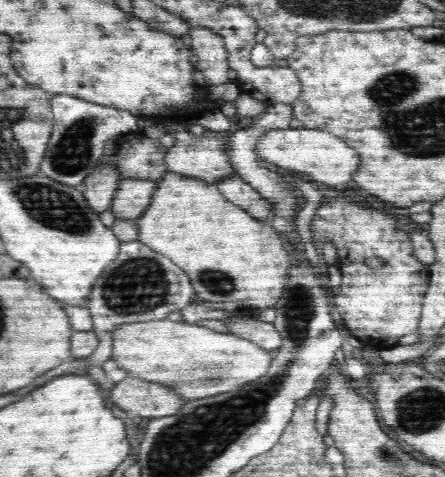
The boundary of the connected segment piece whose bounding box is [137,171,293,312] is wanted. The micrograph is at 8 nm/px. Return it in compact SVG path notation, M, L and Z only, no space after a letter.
M172 171L164 172L155 190L148 210L137 221L137 239L140 242L156 252L166 254L174 264L178 264L188 275L200 301L220 302L220 304L242 302L245 310L260 308L260 312L266 308L274 308L274 304L286 288L293 260L271 224L267 222L260 224L254 216L231 204L220 193L216 183L210 184L202 178Z

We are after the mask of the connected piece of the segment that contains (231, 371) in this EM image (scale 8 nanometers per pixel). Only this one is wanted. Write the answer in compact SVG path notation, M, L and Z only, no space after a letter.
M171 319L149 320L148 322L133 322L122 324L112 332L111 362L127 372L132 379L145 380L148 383L163 384L179 398L186 401L205 399L209 396L230 392L239 386L255 381L269 372L272 353L253 342L236 337L232 334L220 334L208 328L188 324L186 321Z

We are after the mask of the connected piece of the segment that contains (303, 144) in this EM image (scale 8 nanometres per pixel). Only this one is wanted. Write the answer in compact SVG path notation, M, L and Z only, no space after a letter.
M304 127L264 131L256 140L255 152L259 160L272 162L290 172L304 172L311 180L336 188L352 179L360 160L355 151L337 136Z

